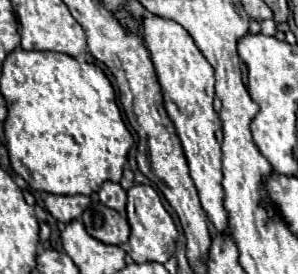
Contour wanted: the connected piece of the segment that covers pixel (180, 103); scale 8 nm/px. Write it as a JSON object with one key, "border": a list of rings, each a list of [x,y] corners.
{"border":[[[147,16],[143,22],[143,38],[151,52],[151,60],[155,64],[159,84],[163,88],[165,96],[165,108],[171,116],[177,134],[181,138],[191,178],[197,186],[201,206],[209,218],[209,222],[215,226],[217,232],[229,230],[229,214],[225,214],[223,206],[223,174],[221,174],[221,120],[217,112],[213,110],[213,68],[201,54],[201,50],[195,46],[189,32],[179,26],[173,20],[165,20],[159,16]]]}

